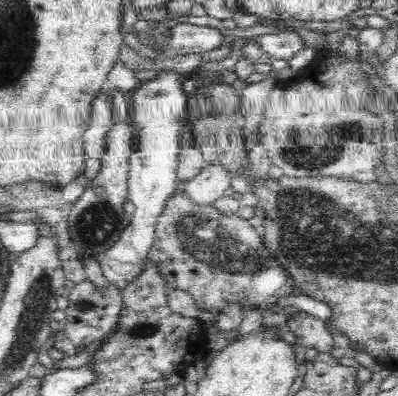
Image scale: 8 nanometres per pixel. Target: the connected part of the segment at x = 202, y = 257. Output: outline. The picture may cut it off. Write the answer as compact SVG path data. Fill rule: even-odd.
M182 191L166 200L156 224L155 243L148 251L148 266L160 266L166 285L191 293L194 303L204 311L216 316L226 305L239 305L244 314L256 311L264 315L274 311L274 307L279 308L278 301L282 297L292 297L295 291L298 292L294 278L289 284L289 273L264 246L260 229L254 229L249 220L240 219L237 214L226 217L218 213L214 206L194 207Z

